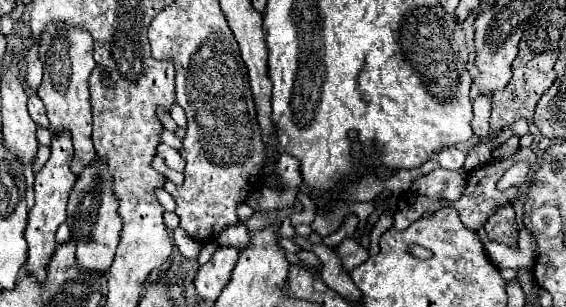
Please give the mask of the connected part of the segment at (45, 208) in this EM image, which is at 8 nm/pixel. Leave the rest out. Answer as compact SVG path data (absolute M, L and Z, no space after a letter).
M56 133L52 137L52 145L50 145L50 159L44 163L44 167L34 175L34 195L36 195L36 203L30 209L28 215L28 227L26 227L26 241L28 241L28 261L26 261L26 271L30 275L34 275L38 281L44 281L46 277L46 265L52 257L52 253L56 251L56 243L54 243L54 235L56 229L60 227L62 221L66 221L66 203L68 203L68 193L72 189L72 185L76 183L76 175L70 171L70 163L74 159L74 147L72 147L72 139L70 133Z

